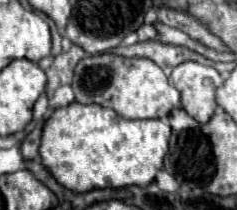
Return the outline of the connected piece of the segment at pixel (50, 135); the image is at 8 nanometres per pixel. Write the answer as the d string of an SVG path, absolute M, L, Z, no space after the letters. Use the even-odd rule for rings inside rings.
M71 103L67 107L57 107L47 119L39 155L57 183L77 193L105 187L145 187L163 167L169 137L169 115L158 119L127 121L113 109Z

